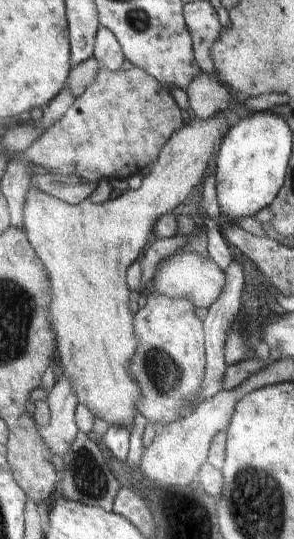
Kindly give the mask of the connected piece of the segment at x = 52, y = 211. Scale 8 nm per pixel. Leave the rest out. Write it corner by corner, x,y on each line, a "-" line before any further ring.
220,113
209,119
201,119
198,116
192,118
184,126
180,127
171,138
168,139
166,146
160,153
159,159
150,167
150,169
145,173
145,178
142,180
142,185
138,189
130,189
125,193
122,193
119,197
113,200
106,201
104,204
97,205
93,203
89,198
83,200
80,204
73,205
65,200
60,200
55,196
49,195
47,192
42,192
42,190
31,186
31,189
27,194
27,201
25,204
25,231
27,232
27,237
38,253
38,256
43,260
43,263
48,269
49,275
51,276
51,283
53,288
53,301
51,302
51,323
53,324
53,329
56,333
58,352
62,365
64,366
66,374
71,376
73,380
73,387
76,391
79,402
85,404
96,416
107,421
109,425
118,425
131,428
132,422
134,422
134,416
136,416
136,411
138,412
139,400
142,399
143,392
138,384
138,381
130,374
131,360
134,359
136,351
139,348
139,336
135,331
135,314
136,307
130,302
130,288
126,286
126,274
128,274
128,268
134,264
134,262
139,261
146,248
152,242
152,229
154,228
156,222
162,215
168,215
176,212
178,208
186,200
190,198
190,194
194,192
194,188
198,188
206,176
206,170
208,170
208,164
210,164
210,158
219,152
221,144
227,137
227,134
231,131
231,128
236,122
235,119
231,120
226,116
225,113

